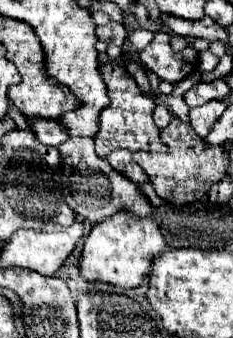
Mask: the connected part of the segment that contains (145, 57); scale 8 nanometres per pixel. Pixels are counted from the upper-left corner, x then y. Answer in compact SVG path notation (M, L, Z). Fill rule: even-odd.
M160 31L152 43L140 51L140 63L152 69L162 81L178 83L198 69L198 51L188 45L182 53L170 49L170 35Z

